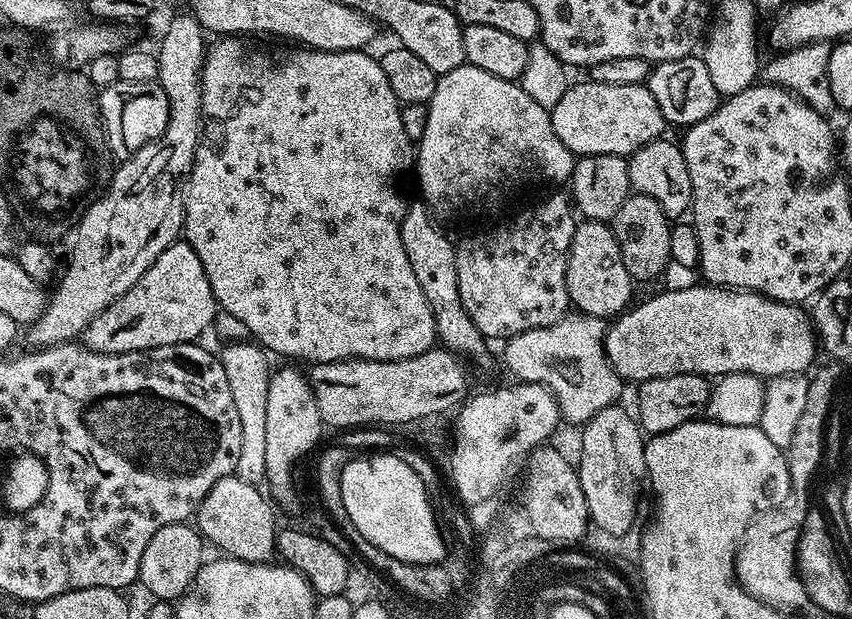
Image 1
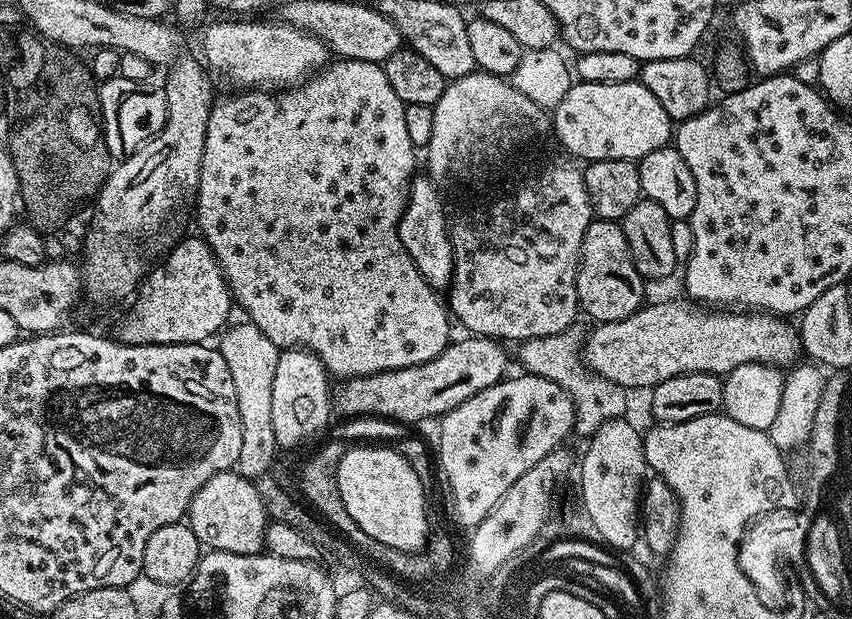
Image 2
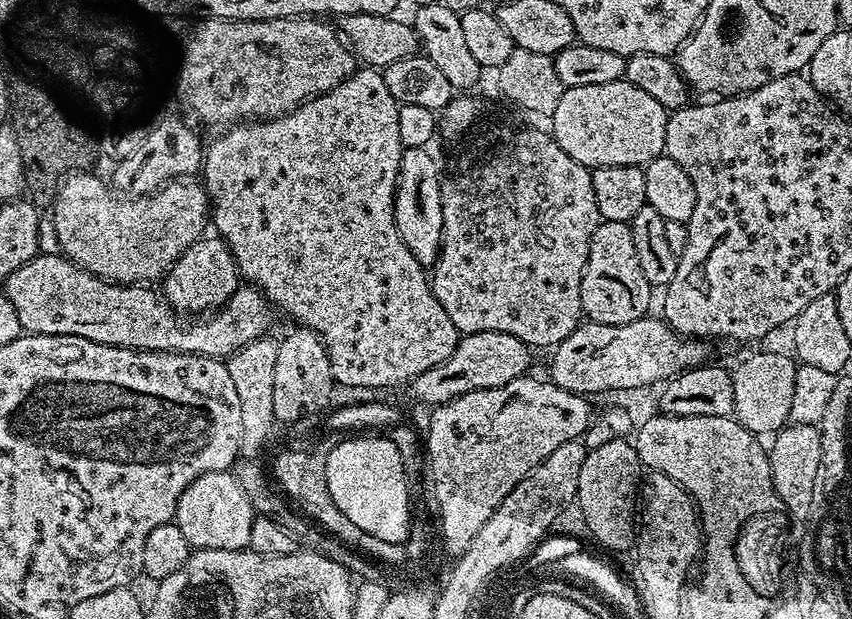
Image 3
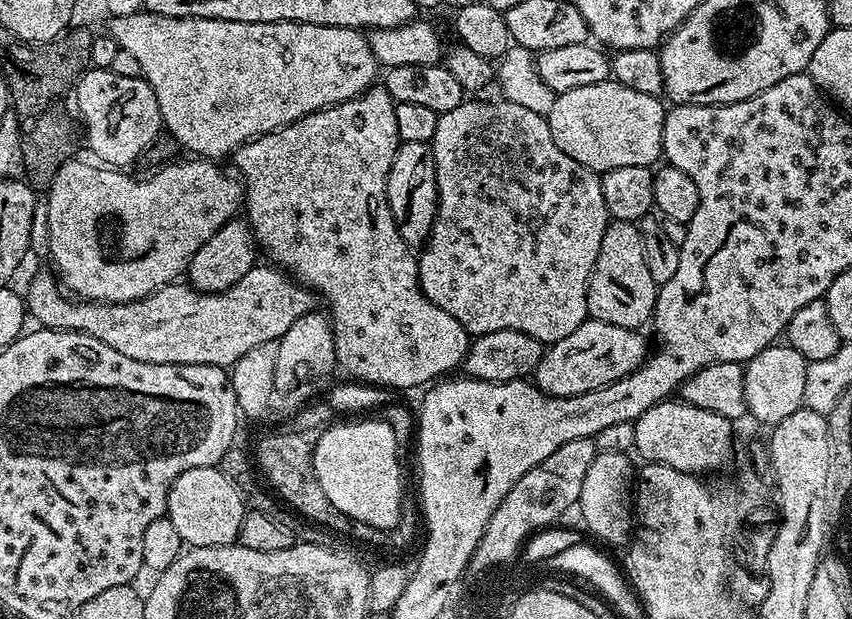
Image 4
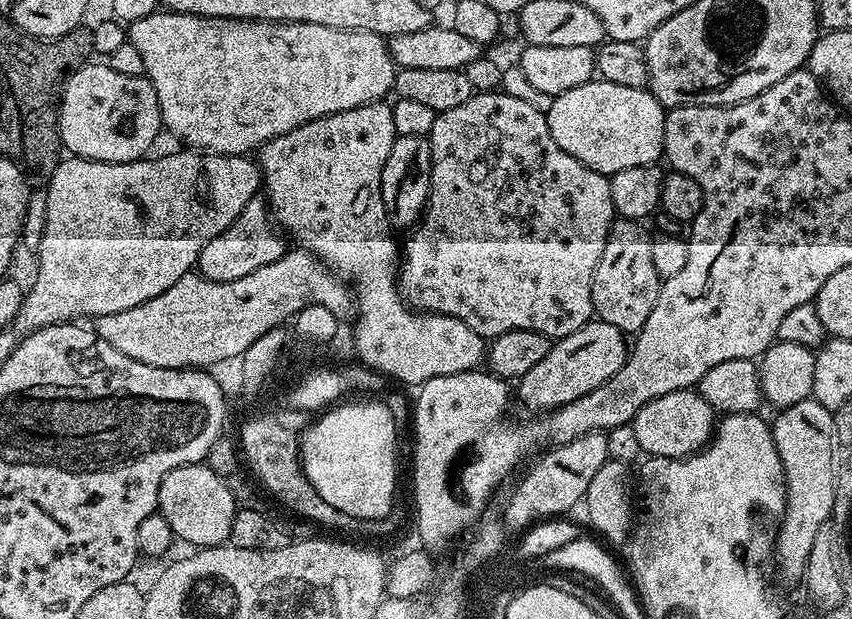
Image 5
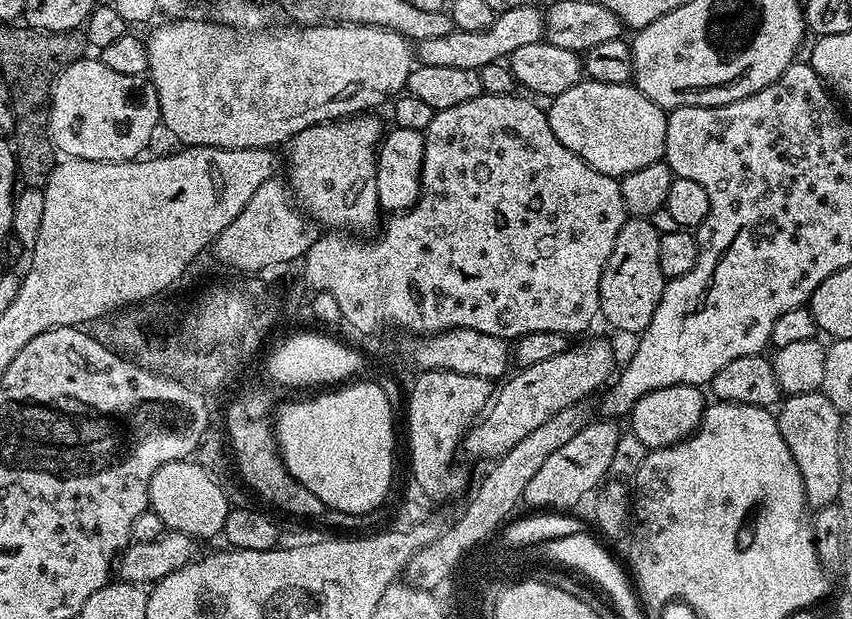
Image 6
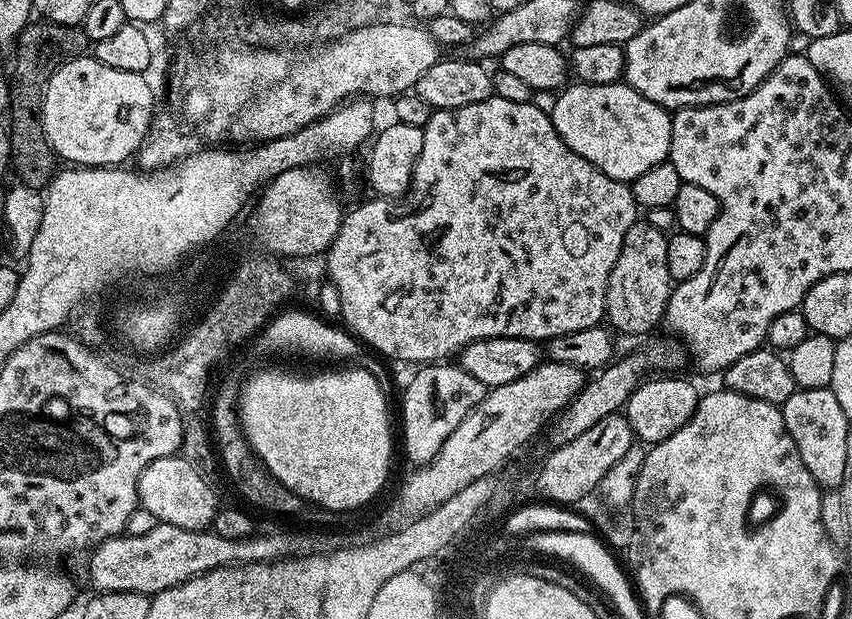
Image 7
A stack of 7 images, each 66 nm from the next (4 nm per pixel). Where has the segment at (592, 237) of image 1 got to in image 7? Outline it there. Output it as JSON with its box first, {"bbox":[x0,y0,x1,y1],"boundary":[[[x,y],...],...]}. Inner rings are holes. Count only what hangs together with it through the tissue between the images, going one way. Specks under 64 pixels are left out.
{"bbox":[606,219,674,336],"boundary":[[[637,219],[634,226],[626,234],[626,242],[622,242],[622,254],[618,254],[618,262],[614,262],[614,270],[610,270],[610,282],[606,286],[606,320],[617,333],[625,332],[628,336],[644,336],[652,332],[656,327],[661,327],[664,311],[668,305],[668,299],[674,287],[674,281],[670,274],[670,266],[666,264],[666,246],[668,236],[658,226],[650,226],[647,219]]]}

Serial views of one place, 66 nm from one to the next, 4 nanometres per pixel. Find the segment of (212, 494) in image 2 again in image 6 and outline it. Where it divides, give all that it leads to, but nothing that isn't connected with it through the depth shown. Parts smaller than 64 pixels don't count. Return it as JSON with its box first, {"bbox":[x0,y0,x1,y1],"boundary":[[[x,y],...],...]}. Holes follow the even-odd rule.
{"bbox":[148,459,230,541],"boundary":[[[195,459],[171,460],[152,476],[148,487],[148,502],[151,511],[162,518],[165,529],[181,532],[197,541],[208,540],[211,536],[219,537],[223,533],[230,507],[230,496],[220,488],[223,488],[221,481],[202,470]]]}

